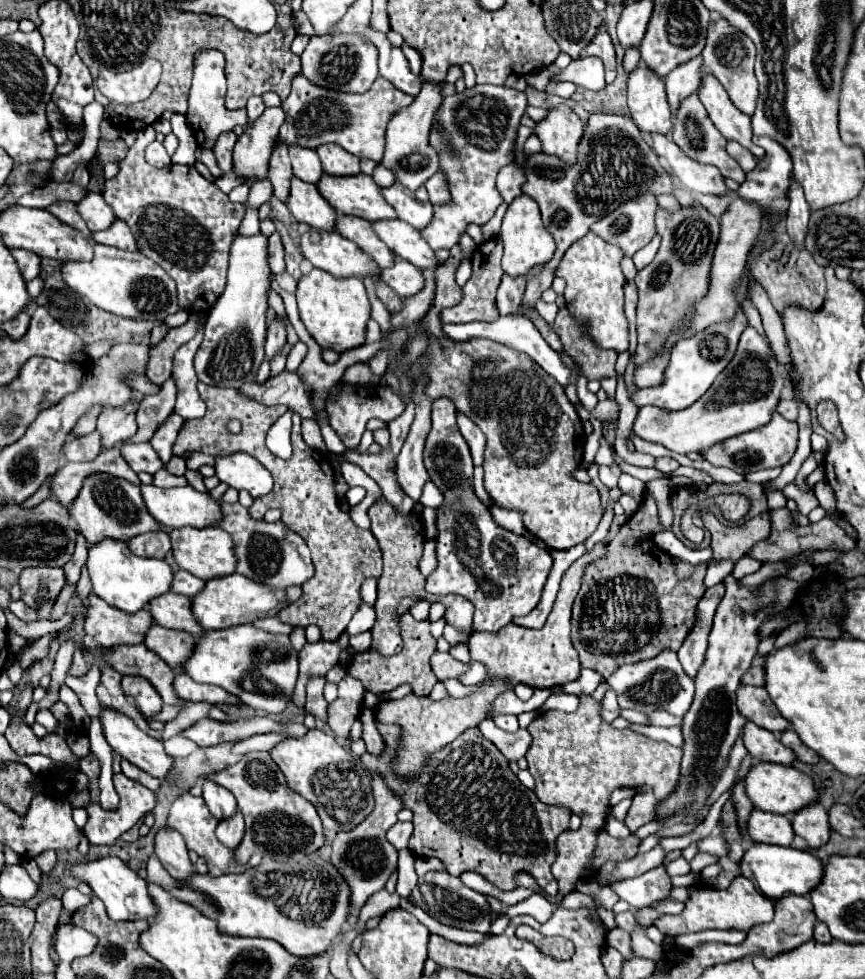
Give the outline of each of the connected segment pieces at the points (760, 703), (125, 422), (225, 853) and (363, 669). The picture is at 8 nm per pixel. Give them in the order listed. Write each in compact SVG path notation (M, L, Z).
M740 685L736 691L736 705L738 711L752 723L756 723L758 727L764 727L772 733L780 733L782 729L786 729L786 719L782 719L782 715L778 713L778 709L774 707L772 699L766 695L764 687L754 687L754 685Z
M138 403L130 407L104 407L96 421L96 431L102 435L102 447L110 449L136 433L136 409Z
M190 793L180 795L180 797L172 803L172 807L170 807L170 815L168 815L166 825L170 825L172 829L176 829L178 833L182 833L182 837L184 837L188 849L196 851L200 857L206 859L206 863L208 863L208 873L210 873L210 875L218 877L218 875L224 875L224 873L242 873L242 871L246 871L244 865L238 865L238 863L234 861L234 851L230 851L228 847L224 847L224 845L216 839L214 829L216 829L218 821L216 821L216 819L210 815L210 811L206 809L206 803L204 803L202 797L192 797Z
M410 611L400 615L400 635L404 637L404 647L400 653L392 657L382 657L378 653L356 653L350 661L350 673L362 679L362 685L367 692L383 694L400 687L410 685L413 692L420 696L428 696L434 685L438 682L430 666L430 657L436 653L436 639L430 633L430 619L416 621Z

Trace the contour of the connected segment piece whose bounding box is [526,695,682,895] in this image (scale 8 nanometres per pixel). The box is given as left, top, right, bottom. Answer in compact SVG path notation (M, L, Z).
M580 695L580 707L574 713L546 711L540 713L528 727L532 745L526 753L528 771L536 779L536 795L548 805L568 807L582 819L578 831L566 831L556 841L556 859L552 875L558 881L558 893L570 893L580 881L584 867L592 861L596 837L604 829L612 811L610 795L616 787L650 785L658 801L662 801L678 783L682 749L664 741L654 741L630 729L612 729L600 719L600 703L590 695Z

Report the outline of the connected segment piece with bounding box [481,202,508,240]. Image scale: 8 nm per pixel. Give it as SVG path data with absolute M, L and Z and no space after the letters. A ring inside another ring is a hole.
M503 202L496 210L494 216L486 224L481 226L484 240L490 240L492 238L495 238L491 236L496 236L499 234L502 220L507 208L508 208L508 204Z

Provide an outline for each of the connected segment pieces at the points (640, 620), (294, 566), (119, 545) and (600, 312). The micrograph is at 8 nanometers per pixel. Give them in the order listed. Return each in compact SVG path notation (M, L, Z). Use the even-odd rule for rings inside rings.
M646 495L642 511L636 511L628 519L614 541L606 545L606 555L588 563L582 575L580 595L572 611L572 645L580 655L580 665L604 677L614 667L650 659L664 647L678 651L694 625L696 605L706 591L702 585L706 565L700 563L690 579L680 581L672 557L646 539L650 531L662 531L662 527L658 523L656 503ZM626 535L634 535L638 539L636 545L624 547Z
M224 501L218 503L222 509L222 521L218 521L216 527L226 531L234 541L236 559L238 559L236 573L242 573L248 579L266 583L276 589L302 587L314 575L314 565L310 561L310 551L306 543L296 533L286 529L282 521L278 523L254 521L250 519L246 507L242 507L240 503L232 503L232 505Z
M102 539L90 545L86 567L92 579L94 593L100 599L104 599L108 605L118 607L128 613L136 613L138 609L144 609L150 599L170 589L172 569L160 559L148 559L148 557L134 555L128 549L128 543L120 539Z
M594 233L584 235L564 253L554 275L566 281L566 305L570 315L584 325L584 331L600 349L628 349L628 319L624 315L626 277L620 269L622 251Z

